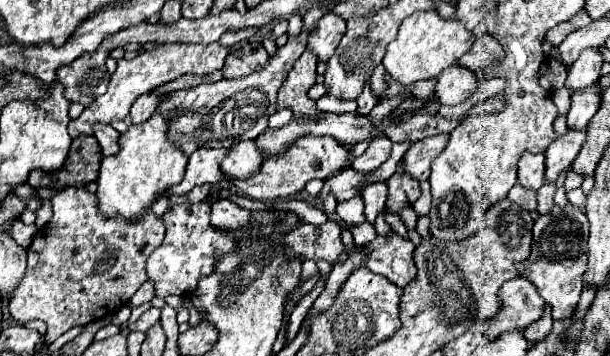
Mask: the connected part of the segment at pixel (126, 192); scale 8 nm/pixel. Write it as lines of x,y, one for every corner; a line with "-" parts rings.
154,115
140,125
130,125
130,129
120,135
120,153
102,159
96,197
98,211
104,217
112,219
122,215
128,221
136,221
150,209
156,197
182,181
188,157
166,141
166,127
168,123
162,115

